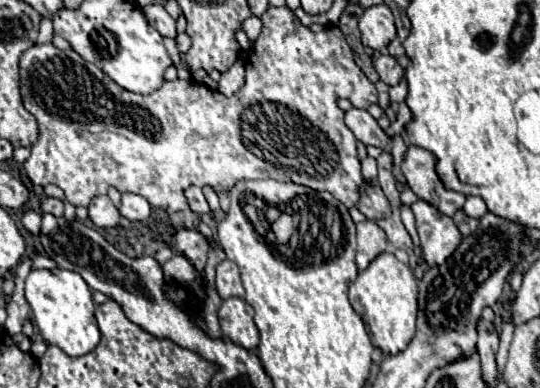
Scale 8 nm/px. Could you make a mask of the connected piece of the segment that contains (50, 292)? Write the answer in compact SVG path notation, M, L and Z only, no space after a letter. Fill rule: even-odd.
M31 270L25 280L25 298L31 306L33 320L49 344L59 346L67 356L83 356L99 344L99 330L93 316L95 302L87 282L71 270Z

